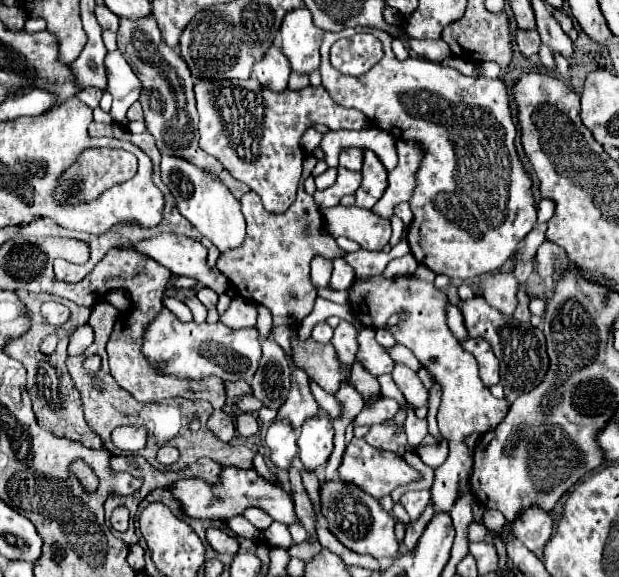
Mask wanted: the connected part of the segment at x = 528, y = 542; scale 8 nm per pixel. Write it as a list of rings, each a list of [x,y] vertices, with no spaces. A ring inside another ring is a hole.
[[[538,506],[528,508],[526,512],[522,512],[512,528],[502,528],[504,538],[508,538],[510,534],[518,536],[528,550],[540,552],[552,536],[552,516]]]

